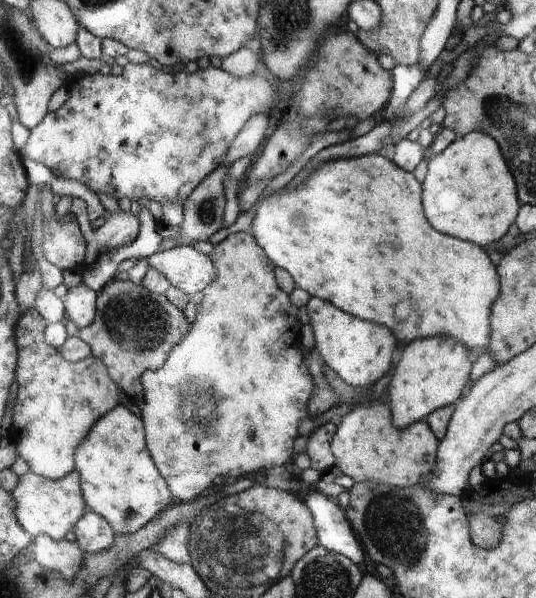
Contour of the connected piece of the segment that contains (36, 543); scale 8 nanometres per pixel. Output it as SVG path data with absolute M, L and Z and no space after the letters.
M39 534L32 540L31 550L37 564L57 570L69 582L77 576L84 564L84 553L76 541L55 541L45 534Z

